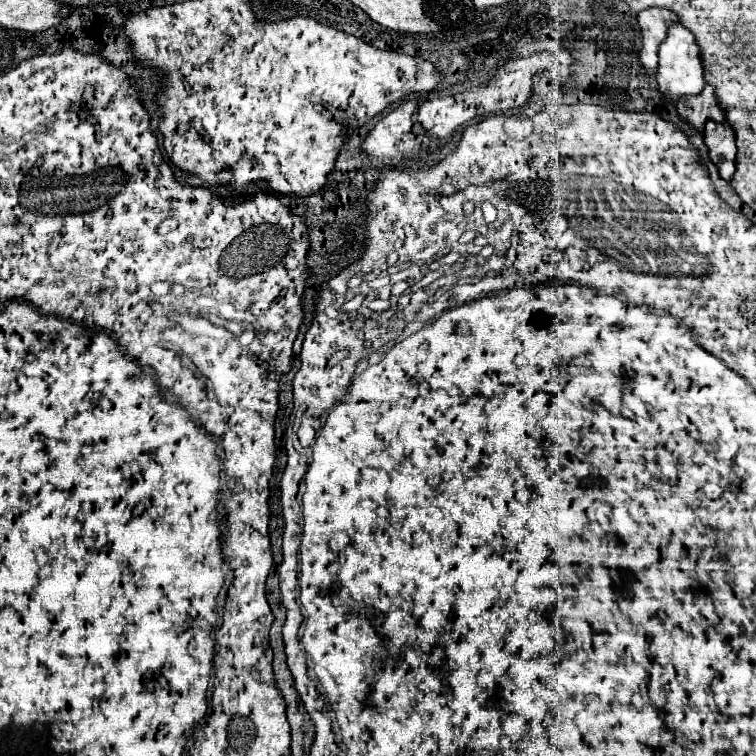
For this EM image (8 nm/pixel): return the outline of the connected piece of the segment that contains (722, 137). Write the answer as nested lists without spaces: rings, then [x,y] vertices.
[[[706,122],[704,126],[704,144],[708,146],[708,156],[712,164],[718,168],[722,180],[730,182],[734,176],[734,158],[736,158],[736,144],[734,132],[726,124]]]

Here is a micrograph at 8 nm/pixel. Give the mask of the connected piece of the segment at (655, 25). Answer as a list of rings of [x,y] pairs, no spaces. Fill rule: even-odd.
[[[646,8],[638,14],[638,24],[642,30],[642,50],[638,62],[648,76],[658,72],[658,46],[666,40],[668,24],[676,24],[678,16],[666,8]]]

